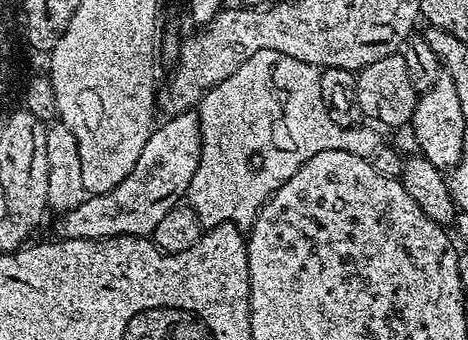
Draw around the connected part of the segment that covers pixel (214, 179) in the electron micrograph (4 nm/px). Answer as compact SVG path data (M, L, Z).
M277 51L254 53L254 57L247 59L233 75L226 77L226 81L211 87L198 104L198 114L202 149L198 169L188 186L186 203L194 209L204 229L213 229L223 223L252 224L266 200L279 187L286 185L286 181L290 181L290 177L294 177L294 173L298 173L300 166L310 161L310 157L318 157L318 153L338 149L364 155L375 152L382 143L371 131L371 126L334 125L322 101L320 71L309 63L286 57Z

